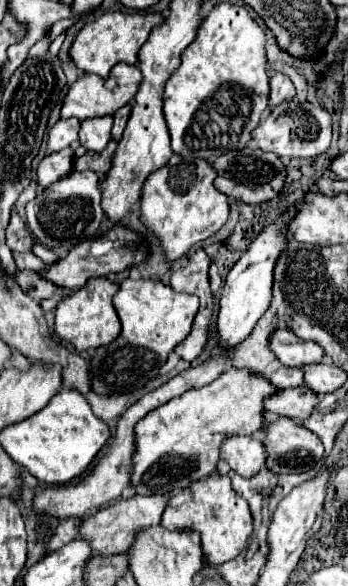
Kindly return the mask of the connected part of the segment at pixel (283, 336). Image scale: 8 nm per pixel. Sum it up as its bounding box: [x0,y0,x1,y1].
[271,330,325,366]

